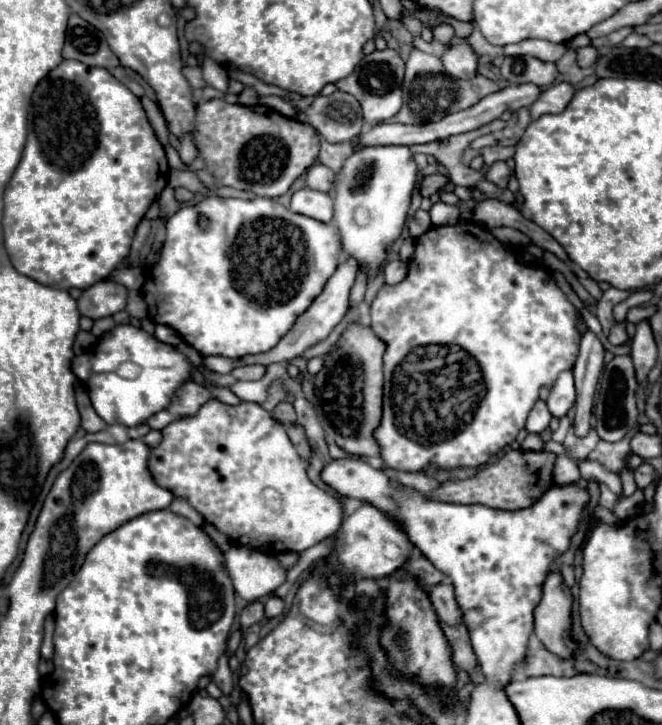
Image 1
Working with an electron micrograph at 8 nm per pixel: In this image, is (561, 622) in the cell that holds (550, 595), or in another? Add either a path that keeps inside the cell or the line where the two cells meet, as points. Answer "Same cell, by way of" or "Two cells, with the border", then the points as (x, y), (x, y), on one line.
Same cell, by way of (559, 609)

